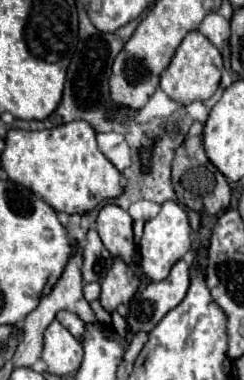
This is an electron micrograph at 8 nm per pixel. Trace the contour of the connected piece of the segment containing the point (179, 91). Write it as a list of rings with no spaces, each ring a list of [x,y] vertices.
[[[191,31],[175,51],[171,65],[161,75],[161,89],[181,105],[189,105],[193,101],[205,101],[213,97],[213,93],[217,91],[221,71],[223,71],[223,59],[219,49],[199,31]]]

